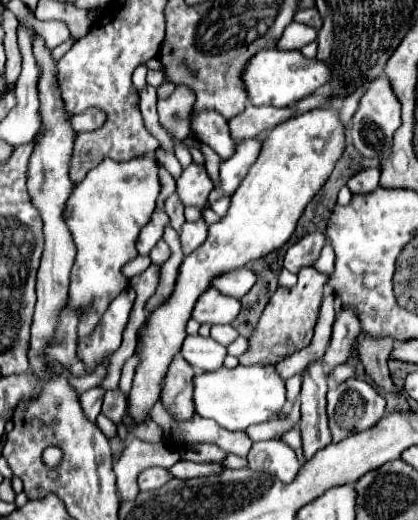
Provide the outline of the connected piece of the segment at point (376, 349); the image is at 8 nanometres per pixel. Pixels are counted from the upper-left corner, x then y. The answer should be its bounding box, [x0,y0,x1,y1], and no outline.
[357,334,401,392]

